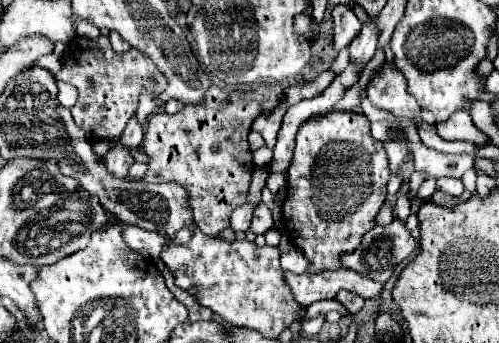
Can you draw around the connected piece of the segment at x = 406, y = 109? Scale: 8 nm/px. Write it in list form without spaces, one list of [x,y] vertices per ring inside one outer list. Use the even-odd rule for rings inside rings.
[[[389,64],[383,66],[381,74],[369,82],[367,98],[371,100],[371,104],[375,108],[381,108],[399,118],[405,118],[413,126],[419,128],[419,124],[421,124],[419,110],[421,108],[417,106],[413,96],[409,96],[405,80],[401,78],[401,72],[395,70],[395,66],[389,66]]]

